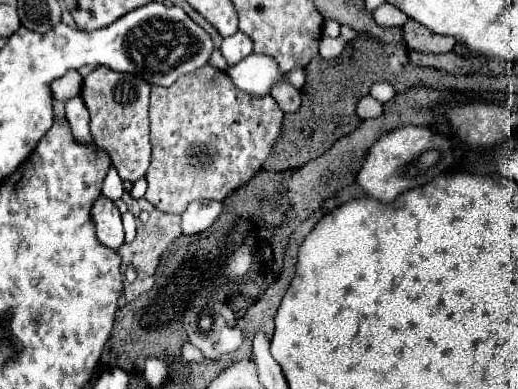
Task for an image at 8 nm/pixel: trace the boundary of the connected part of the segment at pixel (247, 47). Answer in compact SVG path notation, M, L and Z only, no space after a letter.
M241 32L225 38L223 44L221 44L221 54L223 54L223 58L225 58L225 62L229 66L235 64L235 62L239 62L241 58L249 56L251 52L253 52L253 42L251 42L249 36L245 36Z

